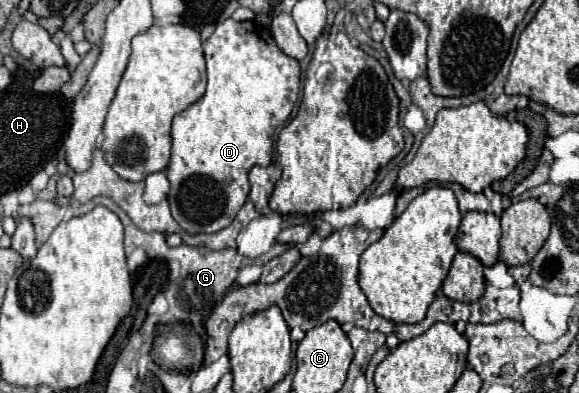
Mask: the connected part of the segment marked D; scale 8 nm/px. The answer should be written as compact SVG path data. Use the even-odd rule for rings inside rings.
M225 20L221 24L217 24L215 32L209 36L207 42L203 42L203 52L205 52L205 62L207 62L207 92L195 102L191 104L187 110L183 110L181 114L177 114L173 118L173 126L171 126L171 138L173 138L173 146L171 146L171 160L169 160L169 166L167 166L167 178L169 178L169 184L171 184L171 190L169 190L169 206L171 206L171 214L175 218L175 222L189 234L215 234L219 230L223 230L225 226L229 226L233 222L233 218L237 216L237 212L241 210L241 206L245 204L247 196L249 196L249 180L247 180L247 174L253 166L269 166L271 164L271 156L273 156L273 134L277 130L277 126L283 126L287 122L297 102L297 96L299 96L299 86L301 86L301 70L299 70L299 62L285 56L277 44L273 42L269 30L265 26L257 26L255 22L235 22L235 20Z

